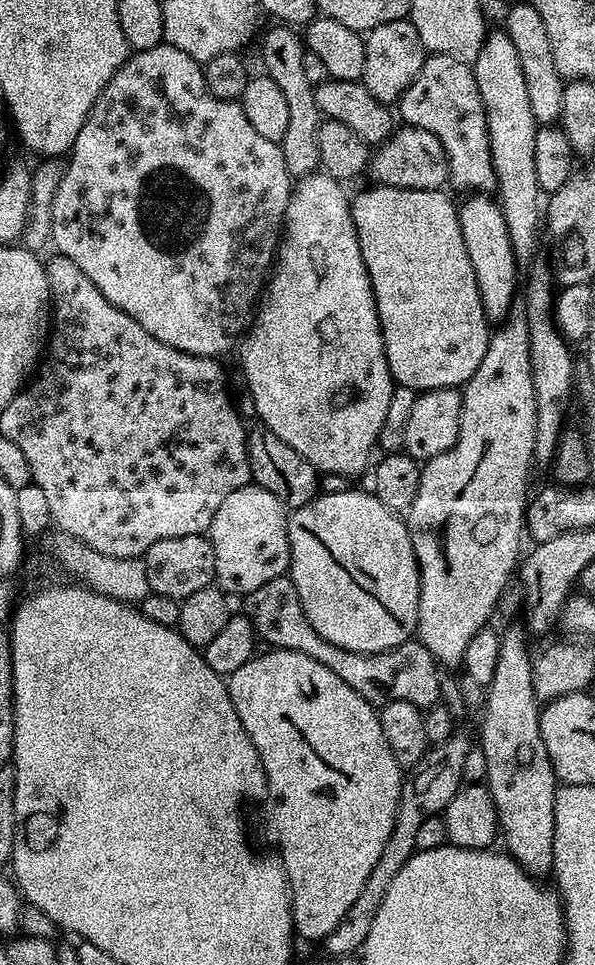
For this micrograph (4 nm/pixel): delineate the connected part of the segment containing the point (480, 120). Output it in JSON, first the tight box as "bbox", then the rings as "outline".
{"bbox":[398,55,496,194],"outline":[[[425,55],[422,70],[418,70],[418,78],[410,82],[410,86],[401,94],[398,101],[398,116],[405,125],[430,130],[438,142],[442,142],[442,150],[446,150],[448,159],[449,185],[460,191],[460,194],[488,194],[496,187],[494,162],[490,158],[490,138],[486,126],[486,114],[482,94],[478,94],[478,82],[473,65],[463,64],[458,58],[449,56]]]}

